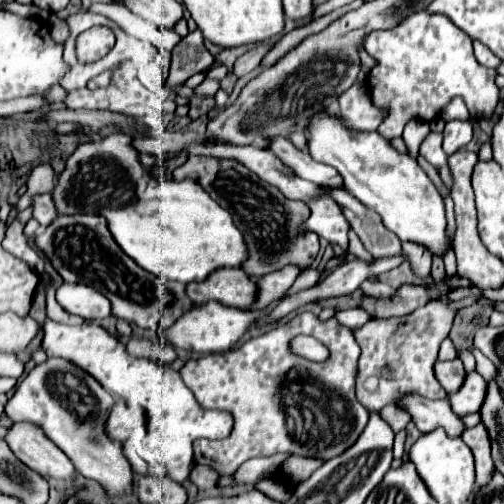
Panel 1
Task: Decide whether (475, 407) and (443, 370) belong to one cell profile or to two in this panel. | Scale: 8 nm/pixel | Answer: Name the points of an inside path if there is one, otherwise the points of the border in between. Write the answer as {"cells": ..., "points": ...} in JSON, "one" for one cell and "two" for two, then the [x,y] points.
{"cells":"two","points":[[448,396],[455,395],[455,392],[458,392],[463,387],[463,384],[466,383],[467,372]]}

